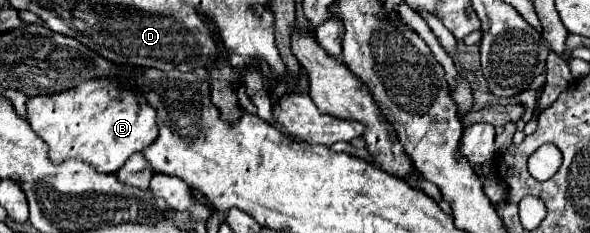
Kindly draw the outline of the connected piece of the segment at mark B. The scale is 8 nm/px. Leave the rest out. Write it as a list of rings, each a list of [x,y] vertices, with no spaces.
[[[98,77],[62,93],[32,97],[26,107],[30,125],[50,147],[48,155],[54,163],[80,157],[100,173],[116,173],[132,153],[142,151],[158,137],[156,109],[138,89],[120,85],[114,77]]]

